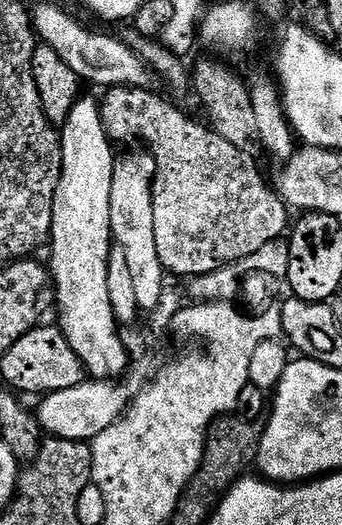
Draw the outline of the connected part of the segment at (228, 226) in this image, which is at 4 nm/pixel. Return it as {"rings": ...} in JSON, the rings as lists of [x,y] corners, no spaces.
{"rings":[[[112,87],[106,92],[107,96],[101,99],[101,114],[103,116],[103,124],[107,130],[107,135],[116,144],[131,143],[134,139],[144,139],[151,148],[149,154],[155,161],[154,182],[151,185],[151,200],[153,201],[153,237],[157,237],[157,257],[161,257],[161,265],[164,272],[175,275],[185,275],[184,277],[192,277],[196,275],[205,275],[219,270],[223,266],[231,263],[241,262],[245,257],[257,252],[257,249],[275,240],[282,240],[285,232],[289,227],[289,219],[287,223],[287,214],[289,214],[288,206],[281,200],[277,190],[273,189],[272,184],[263,183],[263,179],[259,176],[259,171],[251,163],[243,163],[245,159],[244,152],[238,151],[229,141],[225,141],[224,137],[213,131],[206,122],[198,123],[195,119],[190,119],[187,115],[182,115],[177,108],[171,103],[166,103],[159,95],[154,95],[154,90],[146,87]]]}

